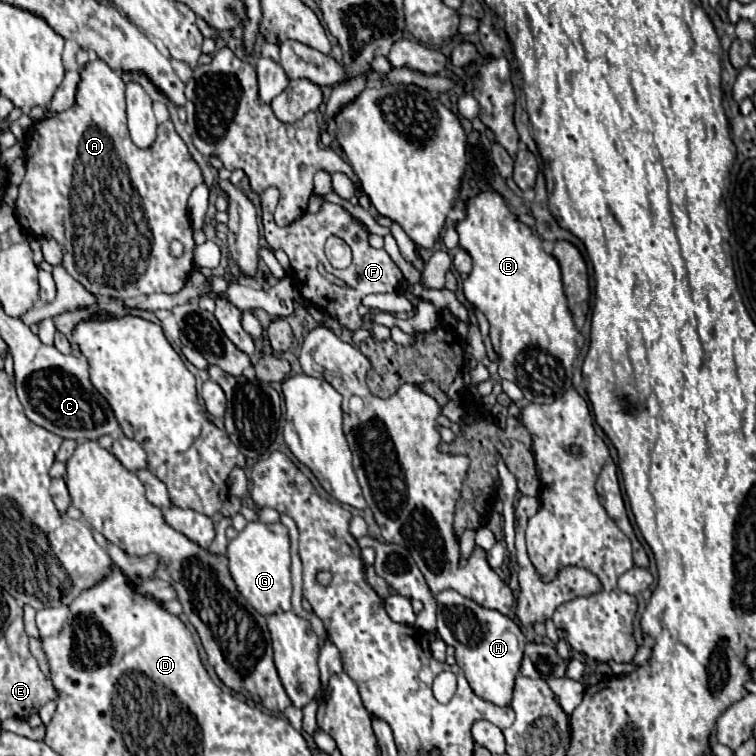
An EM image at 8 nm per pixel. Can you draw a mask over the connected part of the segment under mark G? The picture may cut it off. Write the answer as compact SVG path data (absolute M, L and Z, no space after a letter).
M250 521L236 539L228 543L230 573L238 585L238 591L250 601L250 605L262 615L288 611L292 595L292 555L290 537L282 523L266 524Z

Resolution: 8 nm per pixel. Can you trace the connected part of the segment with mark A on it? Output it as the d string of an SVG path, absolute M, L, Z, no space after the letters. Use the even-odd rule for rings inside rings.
M94 59L90 61L82 71L80 71L80 85L78 85L78 93L76 93L76 105L68 111L58 113L52 119L42 119L34 125L34 129L30 129L28 137L26 137L26 175L20 183L20 195L16 201L16 215L18 215L18 223L20 227L32 235L32 237L48 237L48 239L56 239L60 249L62 249L62 267L68 271L70 277L74 277L84 289L88 289L90 293L94 293L96 297L104 297L104 299L130 299L134 295L150 295L150 293L168 293L174 295L178 293L190 271L194 265L194 249L196 243L192 241L192 227L190 227L190 219L188 219L188 197L192 193L192 189L196 185L202 183L202 173L198 169L198 165L194 163L194 159L190 157L184 141L178 137L178 133L174 131L172 121L166 121L158 127L158 137L154 141L154 145L150 149L138 149L126 129L126 113L124 113L124 81L120 77L118 71L112 71L104 61ZM178 239L184 243L184 257L182 259L174 259L170 255L170 241Z

